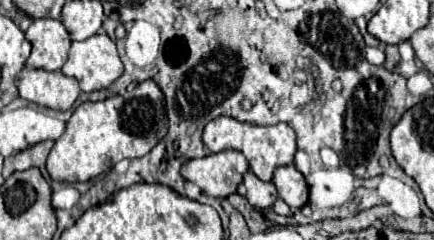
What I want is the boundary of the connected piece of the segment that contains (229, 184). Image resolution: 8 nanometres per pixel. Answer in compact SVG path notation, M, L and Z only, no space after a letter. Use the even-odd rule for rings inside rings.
M220 151L200 159L190 159L182 165L180 173L210 197L228 197L236 193L248 169L250 165L240 151Z

